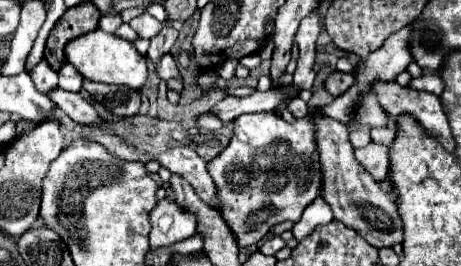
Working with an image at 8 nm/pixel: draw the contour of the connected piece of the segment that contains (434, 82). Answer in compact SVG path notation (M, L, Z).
M424 73L422 77L412 79L410 87L418 89L418 91L428 91L428 93L438 95L440 91L444 91L444 81L442 81L440 73Z

